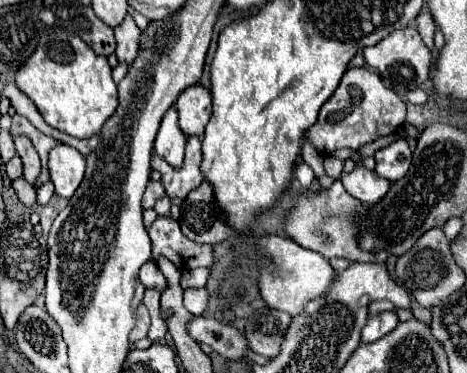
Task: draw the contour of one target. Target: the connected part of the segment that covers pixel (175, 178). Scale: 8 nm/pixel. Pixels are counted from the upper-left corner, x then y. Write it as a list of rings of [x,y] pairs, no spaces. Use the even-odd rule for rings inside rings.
[[[197,136],[187,138],[185,162],[181,168],[169,166],[155,152],[151,156],[151,168],[161,174],[161,184],[163,184],[169,198],[185,200],[187,194],[203,182],[203,176],[199,172],[199,164],[201,164],[201,138],[197,138]]]

